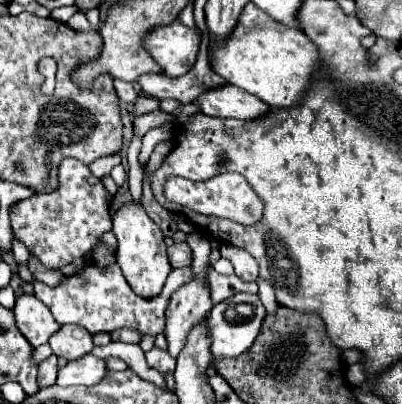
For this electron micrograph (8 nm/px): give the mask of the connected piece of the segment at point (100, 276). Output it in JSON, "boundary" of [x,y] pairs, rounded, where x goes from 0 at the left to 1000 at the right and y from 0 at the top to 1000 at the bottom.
{"boundary":[[[244,604],[229,619],[229,639],[209,668],[159,683],[144,708],[119,708],[109,698],[80,693],[80,713],[85,713],[85,733],[124,762],[124,772],[144,802],[199,802],[224,827],[284,822],[294,812],[328,812],[328,817],[343,817],[348,827],[388,832],[408,812],[408,772],[418,762],[423,733],[453,703],[473,698],[478,688],[483,688],[478,663],[428,668],[418,678],[418,693],[413,693],[403,723],[393,733],[363,743],[363,738],[333,728],[333,718],[313,698],[303,668],[289,653],[289,624],[279,624],[259,604]]]}

